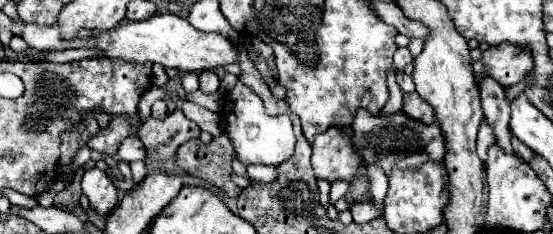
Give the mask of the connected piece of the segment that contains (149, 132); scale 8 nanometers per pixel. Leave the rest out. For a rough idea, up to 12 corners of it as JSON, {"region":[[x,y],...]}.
{"region":[[176,108],[144,120],[136,136],[148,158],[166,160],[202,130]]}

